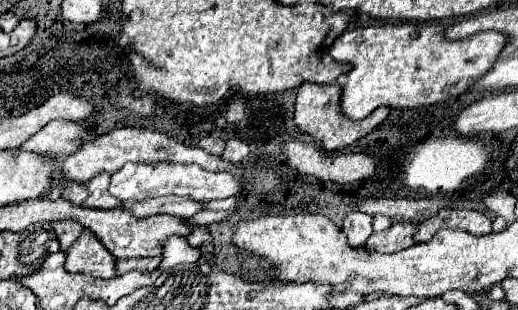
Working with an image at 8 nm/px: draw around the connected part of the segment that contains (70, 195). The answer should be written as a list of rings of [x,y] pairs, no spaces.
[[[68,181],[68,183],[64,185],[64,189],[62,189],[62,199],[70,201],[70,203],[74,203],[74,205],[80,205],[86,197],[88,197],[86,185],[80,185],[80,183],[76,183],[76,181]]]

